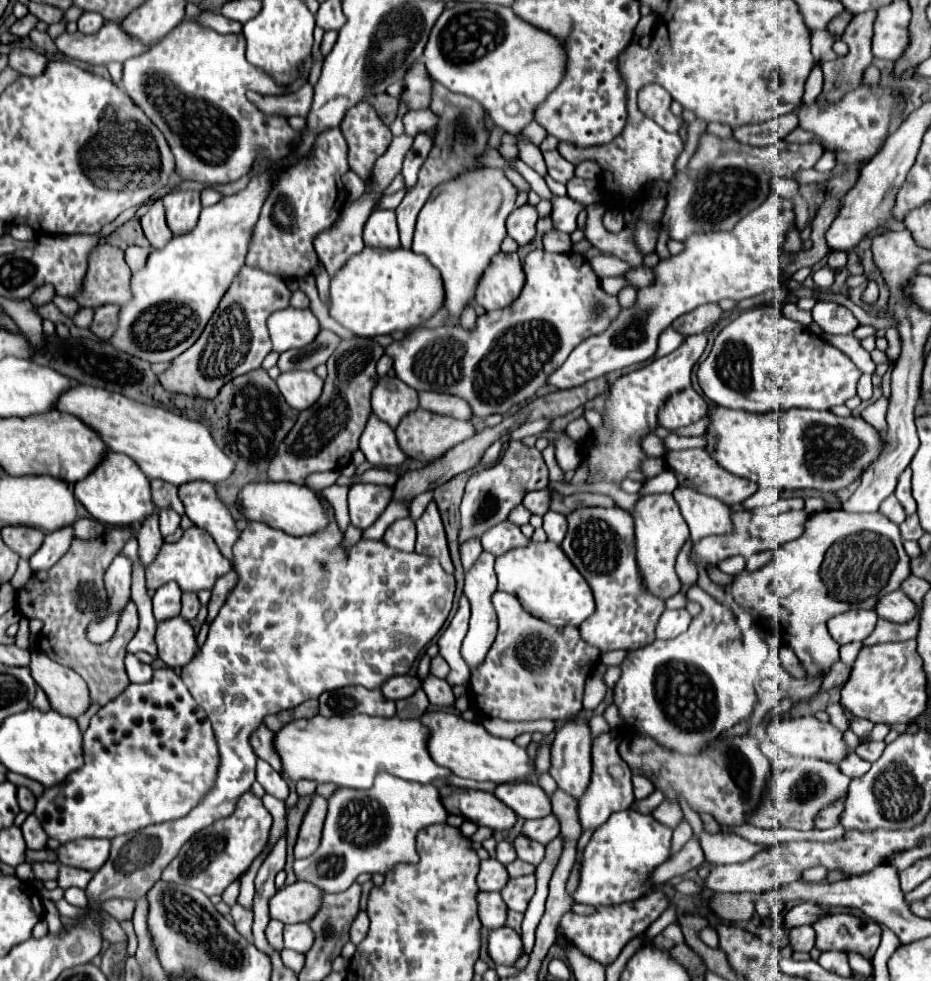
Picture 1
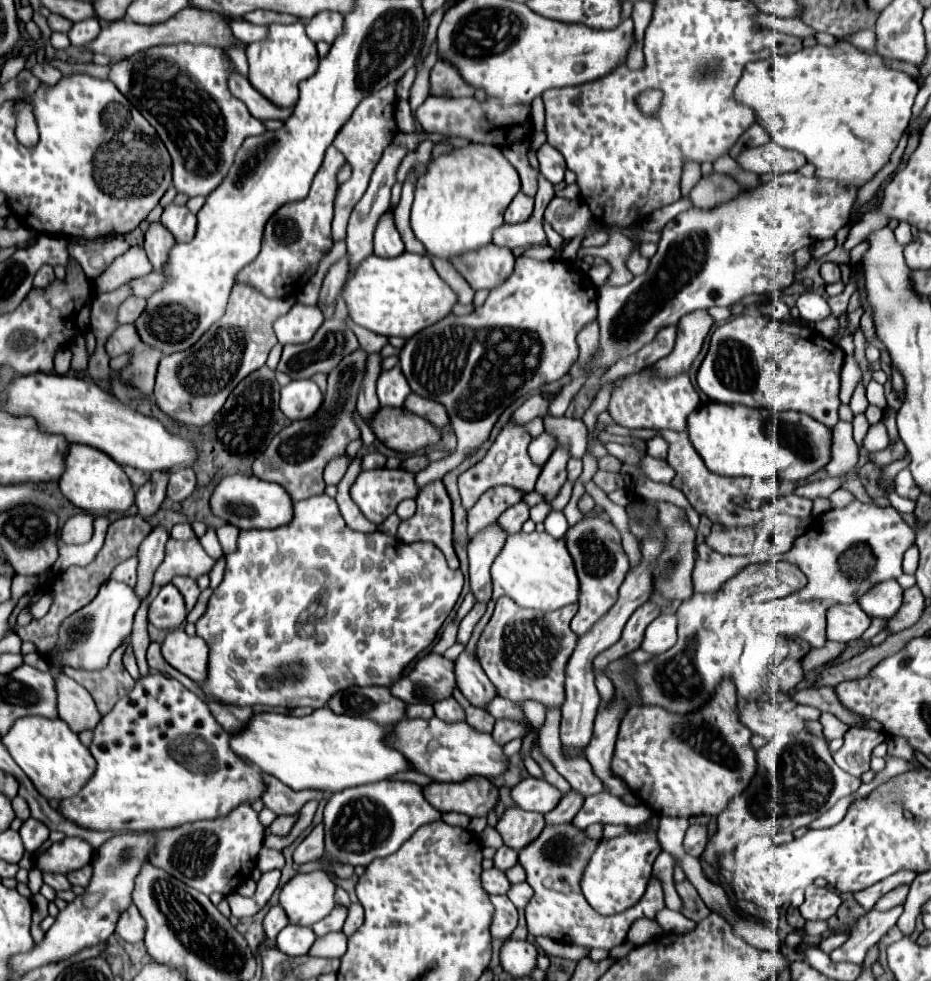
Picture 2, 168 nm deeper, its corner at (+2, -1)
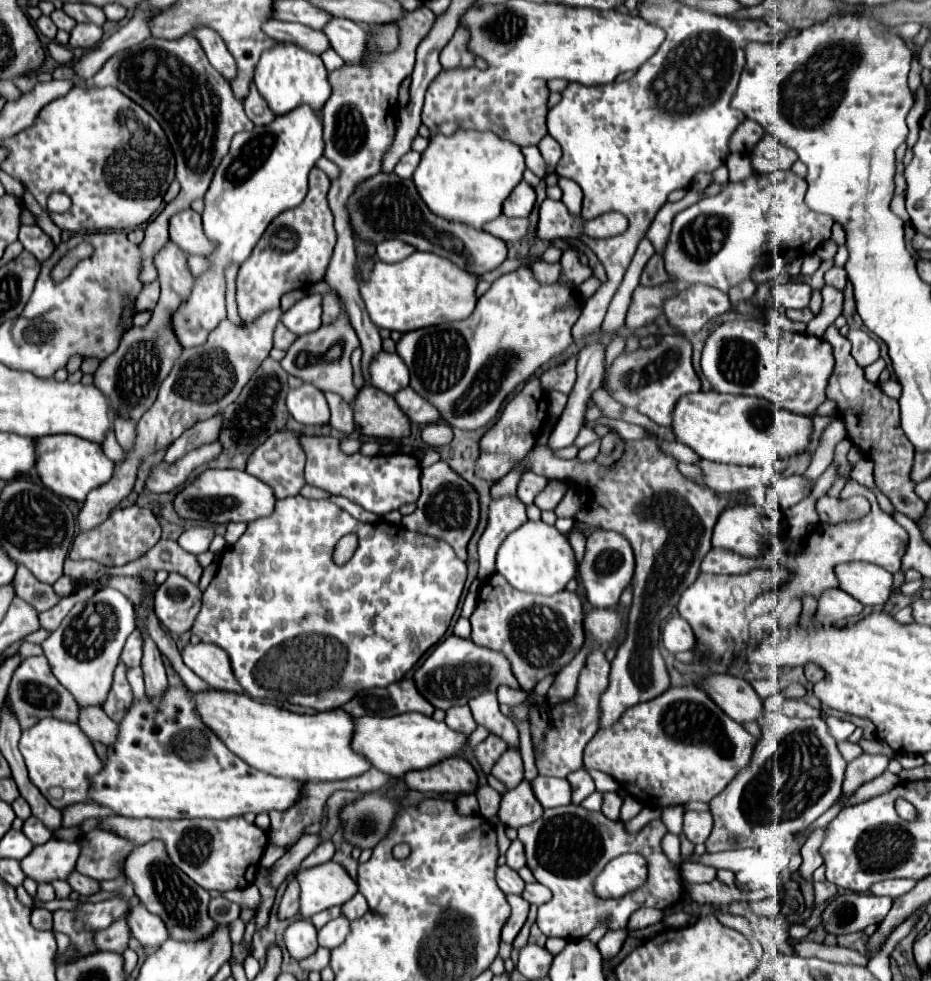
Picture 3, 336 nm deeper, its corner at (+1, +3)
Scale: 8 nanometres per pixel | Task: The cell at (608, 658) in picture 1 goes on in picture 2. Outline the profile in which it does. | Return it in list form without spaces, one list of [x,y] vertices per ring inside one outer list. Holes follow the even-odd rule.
[[[661,614],[645,630],[641,650],[649,652],[649,654],[661,654],[661,652],[669,650],[675,642],[677,642],[677,616]]]

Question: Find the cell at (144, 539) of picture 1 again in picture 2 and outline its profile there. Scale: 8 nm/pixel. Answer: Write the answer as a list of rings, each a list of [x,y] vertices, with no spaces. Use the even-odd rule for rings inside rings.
[[[151,474],[151,480],[137,490],[135,504],[141,518],[149,520],[159,510],[161,502],[165,500],[167,480],[169,480],[169,474]]]

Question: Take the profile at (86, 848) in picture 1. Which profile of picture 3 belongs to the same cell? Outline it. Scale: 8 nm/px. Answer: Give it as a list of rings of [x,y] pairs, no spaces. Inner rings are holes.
[[[48,840],[42,846],[34,846],[32,852],[20,862],[28,878],[40,882],[66,880],[76,868],[80,846],[66,840]]]

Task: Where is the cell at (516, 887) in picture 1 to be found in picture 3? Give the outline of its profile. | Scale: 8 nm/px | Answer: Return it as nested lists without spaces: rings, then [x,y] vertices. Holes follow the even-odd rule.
[[[526,884],[526,890],[524,890],[522,898],[526,898],[530,904],[540,906],[540,904],[544,904],[552,898],[552,892],[542,884]]]

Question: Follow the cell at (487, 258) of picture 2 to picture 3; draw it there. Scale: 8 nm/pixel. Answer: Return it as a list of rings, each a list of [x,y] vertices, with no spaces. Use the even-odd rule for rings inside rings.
[[[378,172],[372,178],[360,182],[350,194],[346,210],[354,240],[378,244],[396,238],[406,244],[412,244],[416,250],[450,258],[454,264],[474,274],[486,274],[506,260],[508,250],[500,238],[484,230],[476,230],[468,224],[448,222],[436,216],[420,198],[416,184],[408,178],[396,176],[394,172]]]

